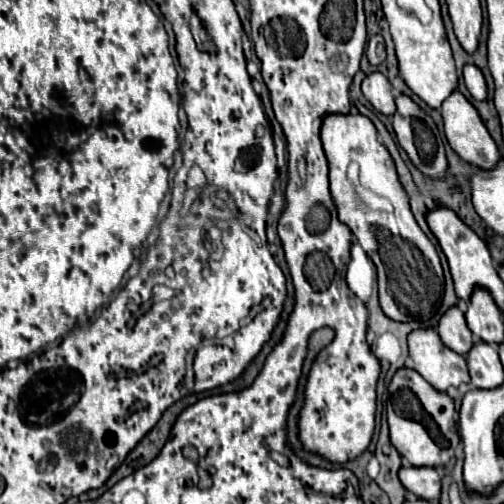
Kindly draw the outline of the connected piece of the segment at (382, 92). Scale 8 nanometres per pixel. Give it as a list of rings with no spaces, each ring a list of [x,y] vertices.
[[[373,72],[365,76],[361,90],[363,90],[363,96],[373,104],[377,112],[385,116],[393,116],[397,106],[395,106],[395,98],[391,92],[391,82],[381,72]]]

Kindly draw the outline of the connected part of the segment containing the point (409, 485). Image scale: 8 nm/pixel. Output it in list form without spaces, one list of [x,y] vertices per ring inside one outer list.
[[[403,466],[399,470],[401,484],[421,500],[437,502],[441,496],[441,478],[435,468],[413,468]]]

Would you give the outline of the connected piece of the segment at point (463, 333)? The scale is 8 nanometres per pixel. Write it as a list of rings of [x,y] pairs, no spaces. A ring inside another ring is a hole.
[[[459,306],[451,308],[441,320],[439,320],[439,338],[441,342],[451,348],[457,354],[467,354],[471,350],[473,342],[473,334],[469,332],[467,324],[465,324],[465,316],[461,312]]]

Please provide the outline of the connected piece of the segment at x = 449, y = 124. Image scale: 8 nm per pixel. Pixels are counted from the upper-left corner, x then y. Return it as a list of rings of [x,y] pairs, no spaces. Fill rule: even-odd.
[[[453,92],[441,106],[441,114],[443,114],[443,122],[445,122],[445,136],[451,144],[451,148],[461,156],[461,160],[479,166],[483,170],[495,168],[497,162],[501,160],[501,154],[497,150],[497,144],[493,142],[493,138],[489,136],[479,112],[471,106],[471,102],[461,94],[461,92]]]

